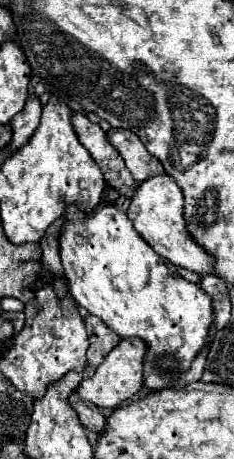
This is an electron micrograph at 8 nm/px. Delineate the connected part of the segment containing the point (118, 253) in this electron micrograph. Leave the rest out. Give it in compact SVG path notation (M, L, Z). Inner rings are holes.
M115 205L97 207L91 215L77 207L69 207L67 225L61 231L61 263L65 269L65 277L69 281L69 293L77 305L85 307L91 315L99 317L111 331L119 337L139 337L147 345L145 353L145 387L149 389L165 389L171 387L183 377L193 359L207 345L209 331L215 321L213 301L205 291L201 291L195 283L177 275L173 263L161 259L143 239L137 235L133 223L129 223L127 213L119 211Z

